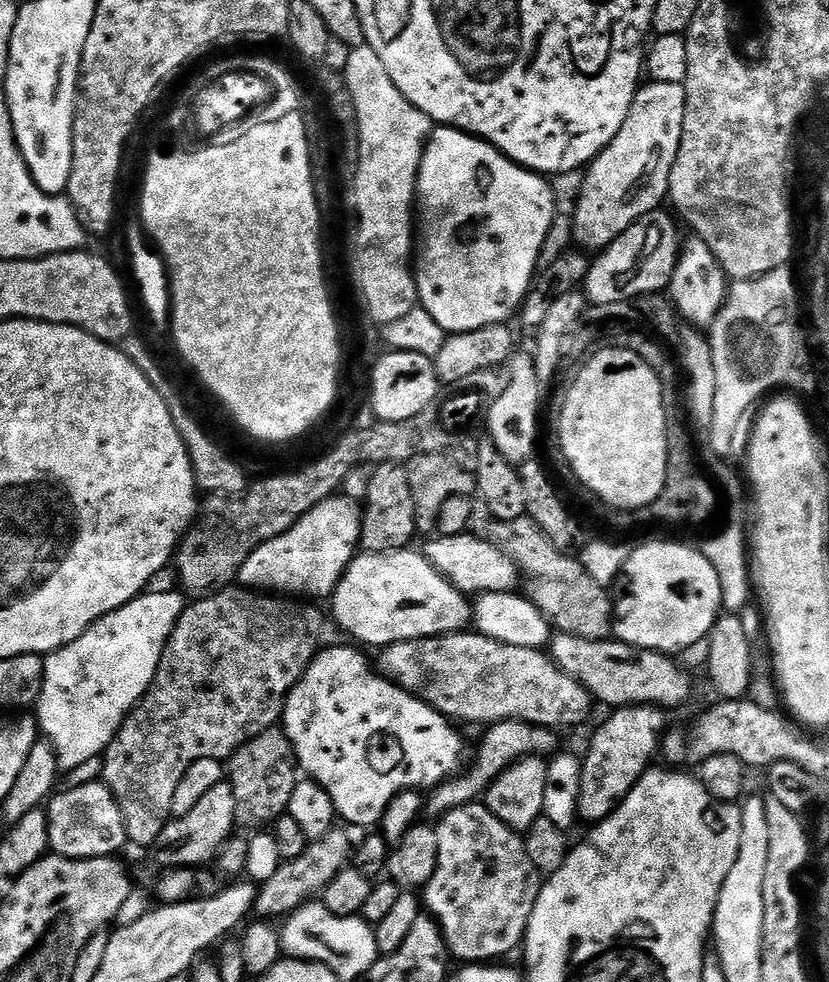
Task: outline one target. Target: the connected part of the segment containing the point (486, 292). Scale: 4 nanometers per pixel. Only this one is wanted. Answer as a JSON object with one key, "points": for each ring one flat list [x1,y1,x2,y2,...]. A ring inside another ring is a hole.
{"points":[[440,126,424,147,416,179,416,199,418,251,414,271,416,295,422,307,447,334,482,330,482,326,511,321,532,289,540,268,540,251,556,217,551,183,541,173,515,164,487,140]]}

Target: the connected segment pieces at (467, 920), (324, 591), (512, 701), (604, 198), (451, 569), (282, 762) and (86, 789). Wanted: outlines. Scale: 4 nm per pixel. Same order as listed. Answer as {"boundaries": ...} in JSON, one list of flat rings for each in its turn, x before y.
{"boundaries":[[[506,825,496,828,496,836,490,834,480,846,456,846,458,842,438,840,438,866,434,878,422,889,422,904,435,918,444,933,449,953,460,962,496,962,499,956,508,956,524,943,524,935,532,917,534,906,540,897,542,873,534,866,524,845,524,836,506,842]],[[343,494,334,495,320,504,315,504,291,530,283,532,278,538,267,540,265,544,259,544,252,551,250,558,242,562,239,583,248,590,259,590,264,594,283,594,288,598,311,598,320,602,323,596,324,599,331,597,340,579,344,577,345,570,358,555,361,517,361,505]],[[465,630,462,632,449,632,447,636,427,636,421,640,403,640,397,644,389,644,387,648,379,653,380,664,378,660,378,668,383,675,392,680,406,691,412,693,422,702,429,704,431,708,436,708,443,716,447,716,453,722,462,720,465,725,470,723,480,723,483,726,491,726,499,724,501,720,521,720,527,724,539,724,542,728,551,728,553,730,561,730,560,728,576,728,588,715,592,712,592,704,594,705,594,697,588,693,586,686,582,686,574,678,570,678,570,674,566,673,556,665,556,661,552,659,547,651,539,648,527,648,526,646,510,646,506,642,498,642,489,636,481,636,475,630]],[[648,82,637,91,622,130,583,173,584,185,577,199,572,231,573,241,581,249,596,254,609,248,637,218,644,216,644,208,654,212,663,200,665,203,670,170,682,142,687,105,688,92,683,84]],[[471,531,453,536,437,535,422,548,428,560,459,592,483,594,485,592,516,592,522,584,522,573,515,560,491,539,472,536]],[[283,727,266,730,237,750,230,760,230,783,236,799,236,818,241,825,268,826,287,813,290,794,294,794,298,783,298,765,294,746]],[[103,782,97,784,80,784,77,788,57,791,47,801,48,813,48,846,57,856,65,856,71,860,89,860,99,856,115,857,120,847,128,844,128,831,124,825,124,815,114,798,114,794]]]}

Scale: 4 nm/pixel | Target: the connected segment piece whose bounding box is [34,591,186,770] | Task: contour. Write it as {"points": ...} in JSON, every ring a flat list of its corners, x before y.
{"points":[[145,591,126,606,94,622,86,630,86,634,82,634,82,638,64,644,45,659,44,685,40,691,40,699,34,705,34,715,39,731,56,750,56,760,61,769,80,768,83,764,90,763,95,756,96,759,103,757,124,719,156,681,156,675,164,662,168,639,185,607,185,597,179,591,166,594]]}

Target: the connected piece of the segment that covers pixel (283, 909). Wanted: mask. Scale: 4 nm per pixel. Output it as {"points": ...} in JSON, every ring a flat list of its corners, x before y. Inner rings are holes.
{"points":[[333,826,322,838,311,841,307,850,298,854,298,858,283,861,274,878,263,881,256,898,255,915,260,918,284,918,296,909,303,908,305,904,315,901,330,886,330,882,334,882,336,875,343,868,349,867,350,857,354,852,354,840,343,830,345,831,343,827]]}

